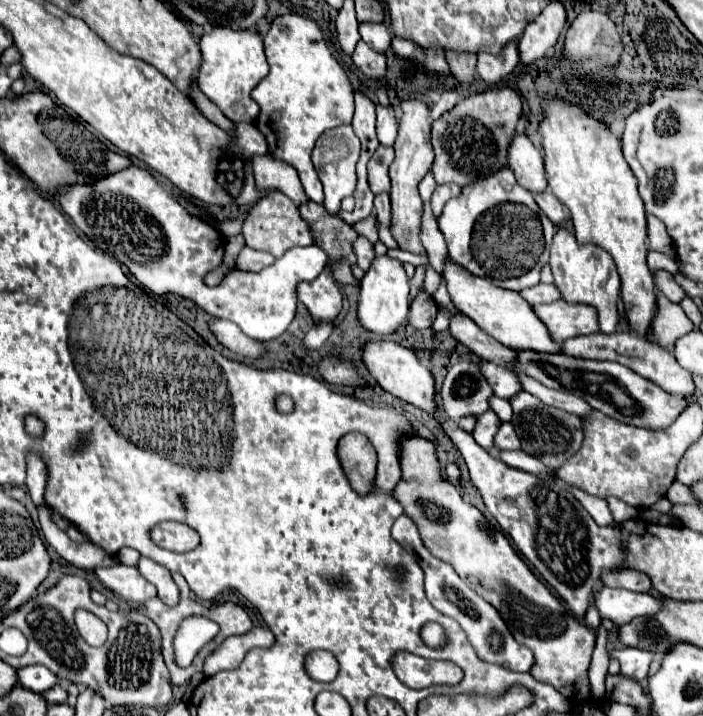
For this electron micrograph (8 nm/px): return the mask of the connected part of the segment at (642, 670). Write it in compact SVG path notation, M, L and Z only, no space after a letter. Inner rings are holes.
M624 647L624 649L608 651L608 657L620 661L620 671L622 671L624 677L636 679L636 681L644 681L648 677L654 653L642 651L642 649L634 649L634 647Z

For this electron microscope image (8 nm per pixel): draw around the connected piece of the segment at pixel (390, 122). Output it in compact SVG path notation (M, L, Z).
M378 105L378 107L376 107L376 115L378 115L378 121L376 121L378 141L380 141L380 145L392 147L392 145L394 145L394 139L396 139L396 135L398 135L398 123L396 123L394 109L392 109L392 107L382 107L382 105Z

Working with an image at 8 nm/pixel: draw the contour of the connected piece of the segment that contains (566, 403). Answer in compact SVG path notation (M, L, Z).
M518 375L518 381L520 381L520 385L522 385L524 391L532 393L540 401L544 401L546 405L564 409L564 411L568 411L572 415L578 415L578 417L584 417L584 415L588 415L592 411L592 407L584 399L580 399L580 397L572 395L572 393L564 393L564 391L550 389L550 387L542 385L540 381L528 377L528 375Z

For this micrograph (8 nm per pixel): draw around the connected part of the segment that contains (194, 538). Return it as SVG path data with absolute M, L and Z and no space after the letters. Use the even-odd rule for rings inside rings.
M174 521L158 523L152 529L152 537L164 549L194 549L200 543L200 537L194 529Z

